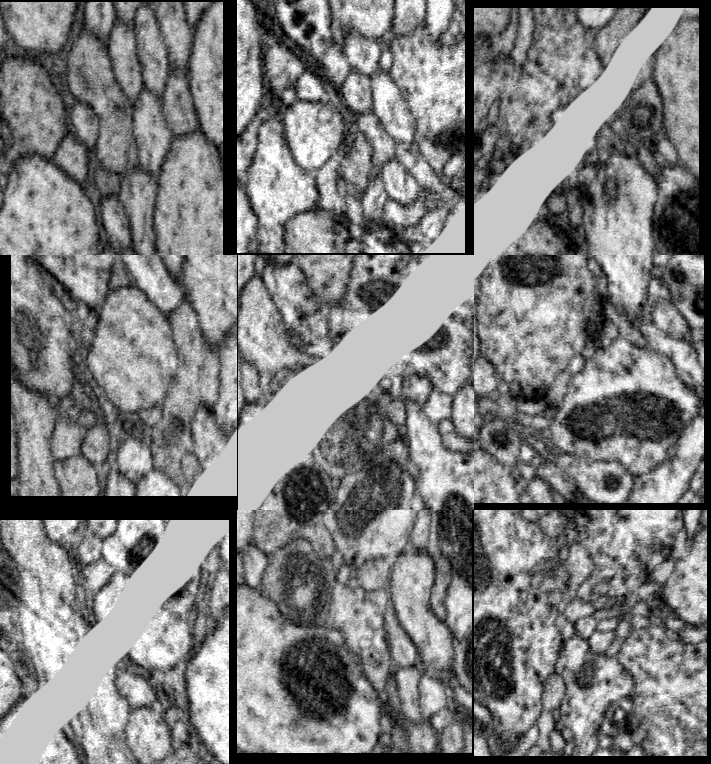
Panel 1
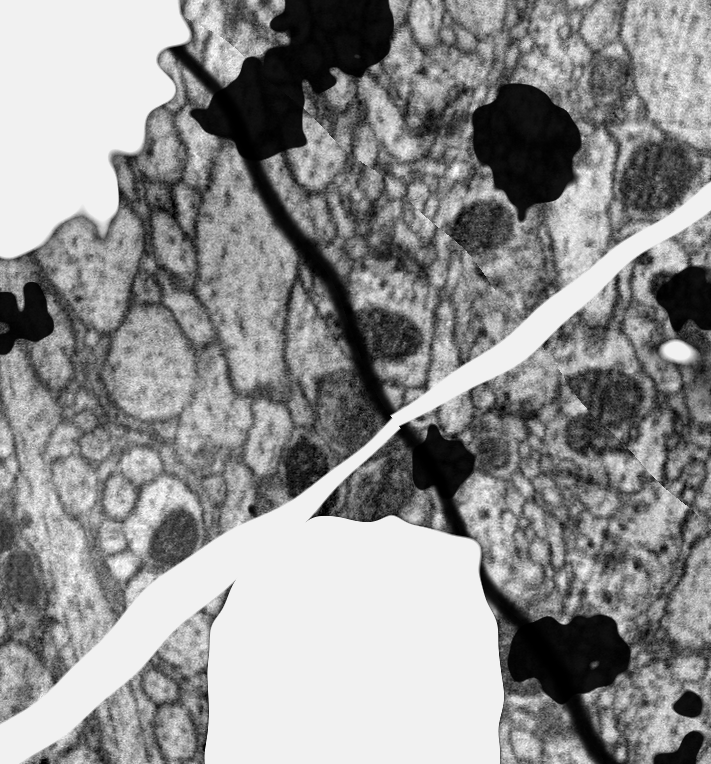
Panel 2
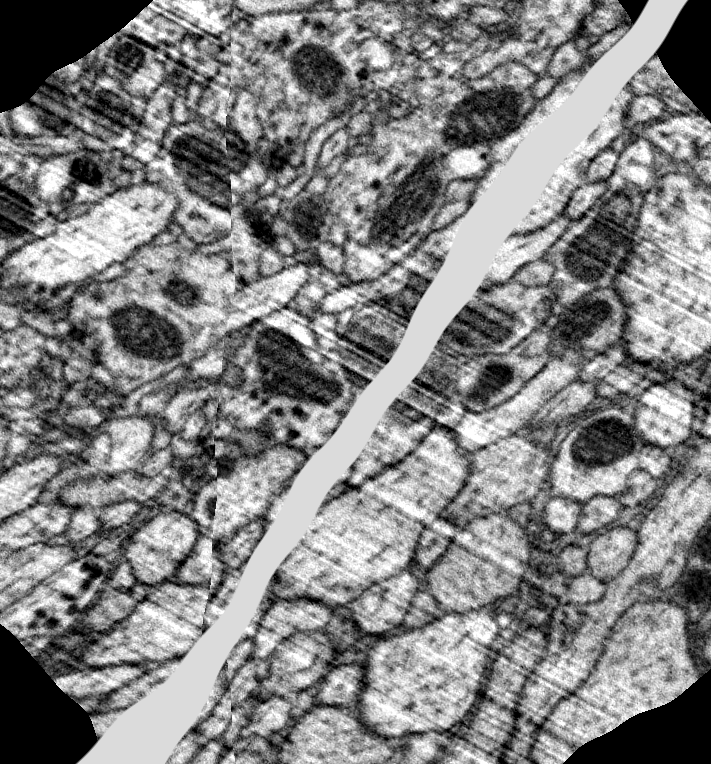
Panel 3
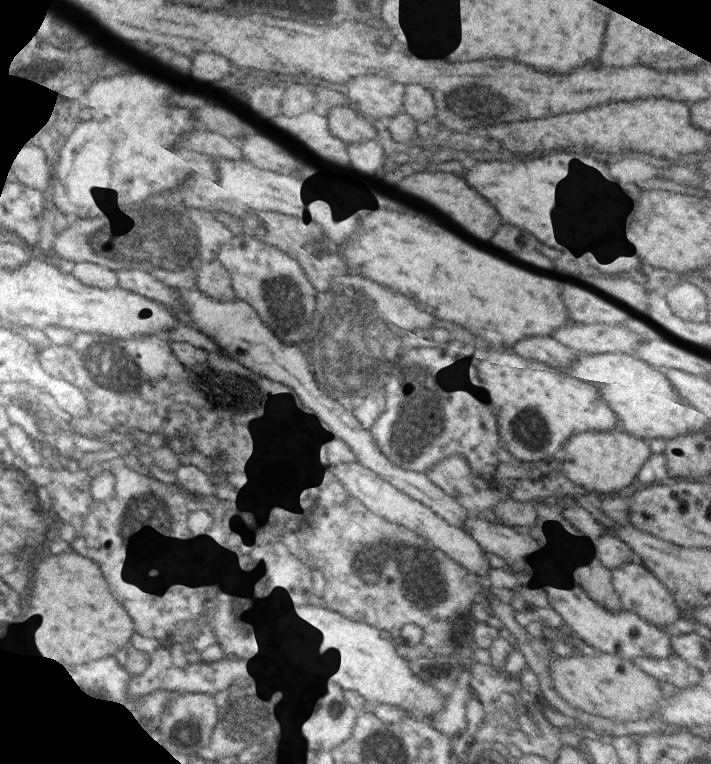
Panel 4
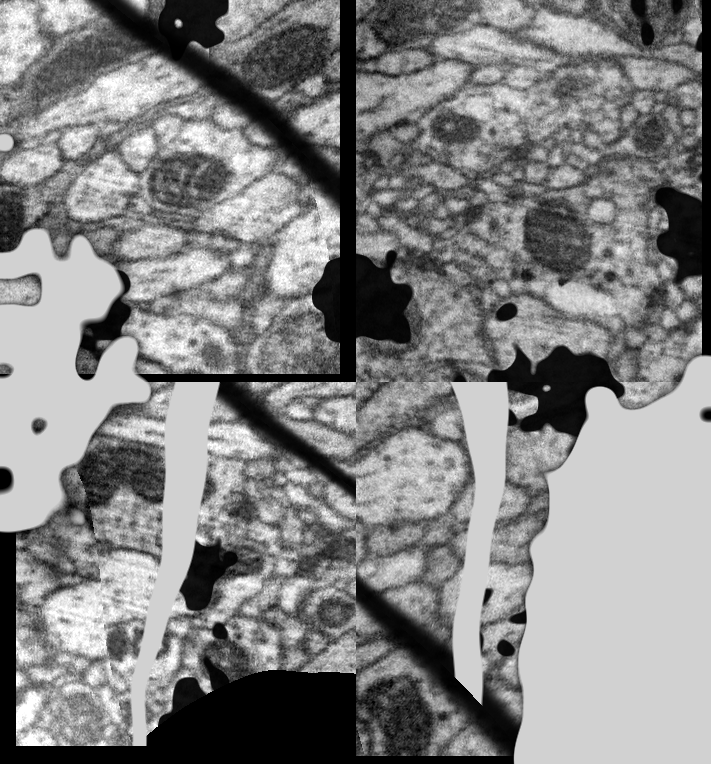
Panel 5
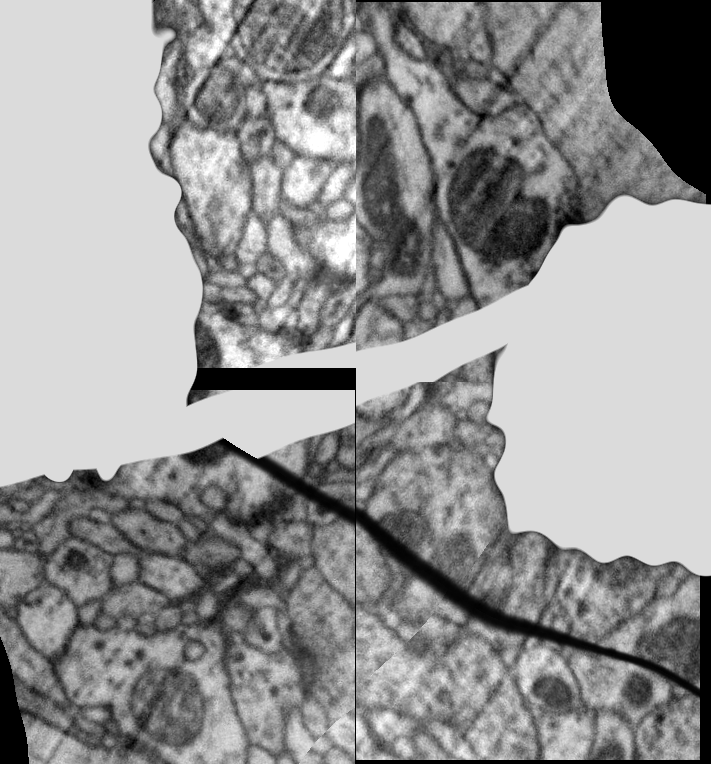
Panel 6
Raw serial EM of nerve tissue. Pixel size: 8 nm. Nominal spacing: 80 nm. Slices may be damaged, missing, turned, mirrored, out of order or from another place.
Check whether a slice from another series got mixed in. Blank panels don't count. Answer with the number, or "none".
6

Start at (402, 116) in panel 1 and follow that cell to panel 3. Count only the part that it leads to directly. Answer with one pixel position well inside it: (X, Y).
(130, 437)

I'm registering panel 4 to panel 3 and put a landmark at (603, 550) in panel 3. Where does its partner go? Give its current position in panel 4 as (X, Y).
(371, 101)

